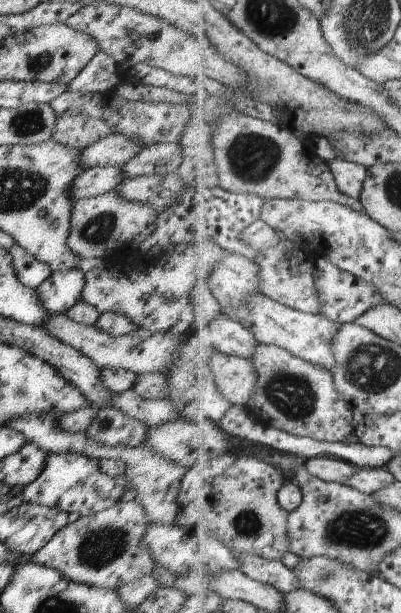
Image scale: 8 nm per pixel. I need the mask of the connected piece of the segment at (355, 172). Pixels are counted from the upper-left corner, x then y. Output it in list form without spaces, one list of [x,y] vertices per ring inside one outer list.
[[[334,159],[330,167],[336,177],[338,187],[342,193],[361,199],[366,181],[368,168],[364,165],[358,165],[350,160]]]

